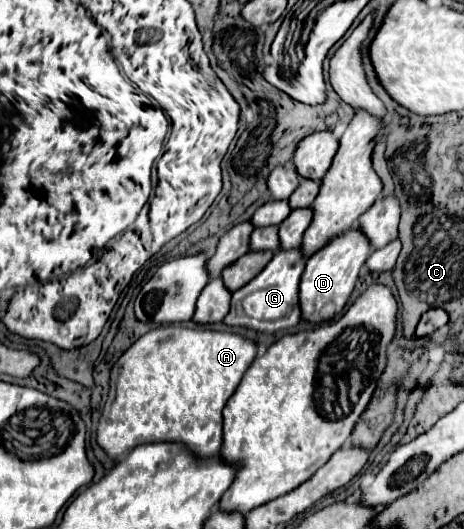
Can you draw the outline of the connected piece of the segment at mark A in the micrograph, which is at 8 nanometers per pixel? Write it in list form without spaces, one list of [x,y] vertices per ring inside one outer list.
[[[156,327],[142,335],[112,367],[110,391],[100,415],[96,441],[106,455],[118,461],[144,443],[182,443],[198,457],[214,457],[222,445],[222,409],[240,385],[256,357],[256,343],[236,333],[218,333],[182,327]]]

